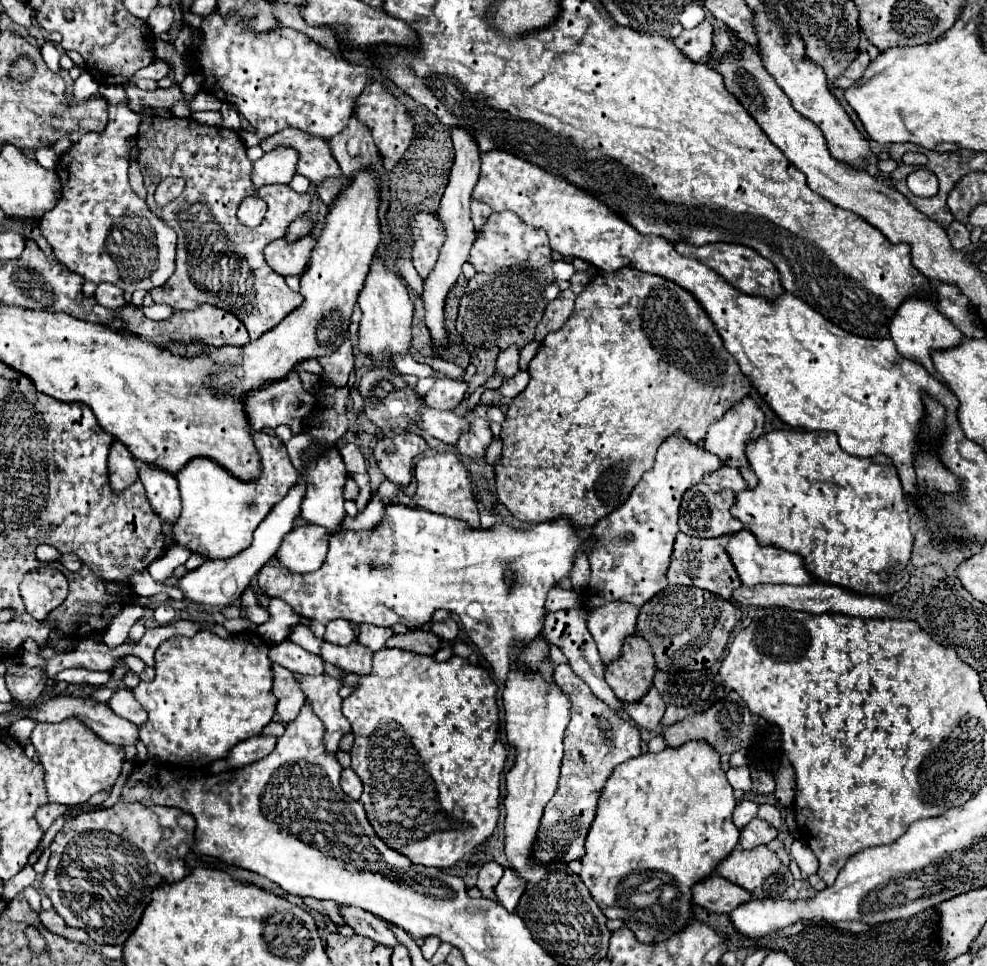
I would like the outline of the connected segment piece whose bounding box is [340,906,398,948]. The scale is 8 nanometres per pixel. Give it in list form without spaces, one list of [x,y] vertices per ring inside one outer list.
[[[340,906],[340,908],[342,908],[342,916],[346,918],[346,924],[352,926],[356,934],[372,938],[390,948],[394,948],[394,944],[398,944],[396,936],[390,932],[390,928],[386,926],[384,920],[380,920],[374,914],[366,912],[362,908],[356,908],[356,906]]]

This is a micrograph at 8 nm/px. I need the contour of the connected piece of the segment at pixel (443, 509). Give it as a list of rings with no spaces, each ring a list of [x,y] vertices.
[[[436,452],[432,456],[422,458],[416,464],[414,474],[416,474],[416,480],[418,480],[418,490],[416,490],[414,498],[412,498],[416,506],[426,508],[426,510],[436,512],[436,514],[466,520],[474,528],[480,524],[470,474],[468,474],[466,466],[460,462],[460,458],[454,452]]]

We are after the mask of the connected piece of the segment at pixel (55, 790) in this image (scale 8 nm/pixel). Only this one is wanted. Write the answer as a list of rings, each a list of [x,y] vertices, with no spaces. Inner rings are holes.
[[[70,718],[60,723],[36,723],[30,742],[36,748],[38,760],[46,770],[46,792],[48,802],[58,802],[66,806],[84,804],[88,798],[100,790],[112,788],[120,776],[124,752],[114,744],[106,744],[92,728],[86,728],[78,718]]]

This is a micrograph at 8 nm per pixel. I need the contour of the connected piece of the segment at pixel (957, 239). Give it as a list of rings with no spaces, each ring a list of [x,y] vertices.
[[[954,220],[954,222],[946,228],[946,232],[948,232],[950,242],[952,242],[952,246],[954,246],[956,250],[962,250],[964,246],[970,244],[970,232],[966,230],[966,226],[964,226],[962,222]]]

